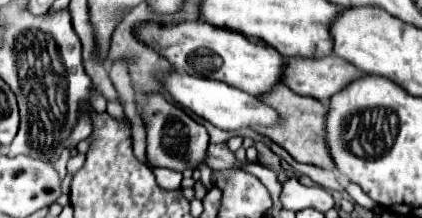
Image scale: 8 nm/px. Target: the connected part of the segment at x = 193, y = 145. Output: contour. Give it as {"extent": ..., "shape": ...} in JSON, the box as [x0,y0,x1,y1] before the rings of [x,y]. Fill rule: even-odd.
{"extent":[141,93,209,173],"shape":[[[159,93],[149,95],[147,105],[141,109],[141,117],[149,123],[147,129],[147,159],[151,167],[165,167],[183,173],[185,169],[199,169],[207,159],[209,135],[207,129],[195,123],[183,109],[165,101]]]}

